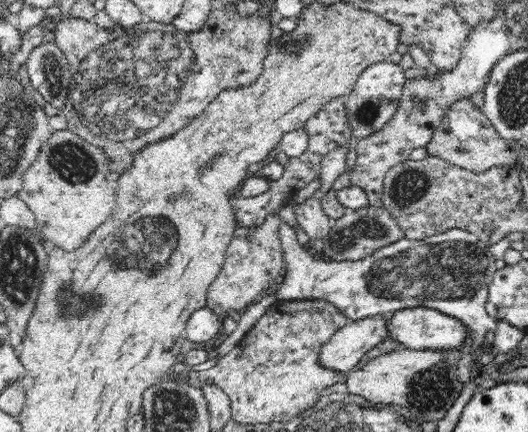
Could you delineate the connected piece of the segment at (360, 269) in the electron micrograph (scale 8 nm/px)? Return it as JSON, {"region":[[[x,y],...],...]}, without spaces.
{"region":[[[281,221],[279,237],[283,250],[285,264],[284,281],[265,293],[260,300],[249,305],[241,313],[240,322],[236,330],[223,340],[219,345],[219,357],[224,357],[231,352],[244,336],[254,327],[269,308],[276,302],[299,301],[302,299],[322,299],[334,305],[349,321],[360,321],[363,318],[376,318],[397,310],[424,306],[442,311],[444,314],[457,318],[458,321],[473,331],[477,337],[493,335],[496,332],[497,320],[488,314],[486,301],[489,284],[497,271],[495,259],[489,251],[490,245],[486,244],[476,234],[462,228],[450,228],[446,232],[434,234],[422,240],[408,239],[405,236],[396,242],[387,244],[364,258],[358,260],[332,261],[319,255],[317,250],[305,250],[298,243],[297,231]]]}

